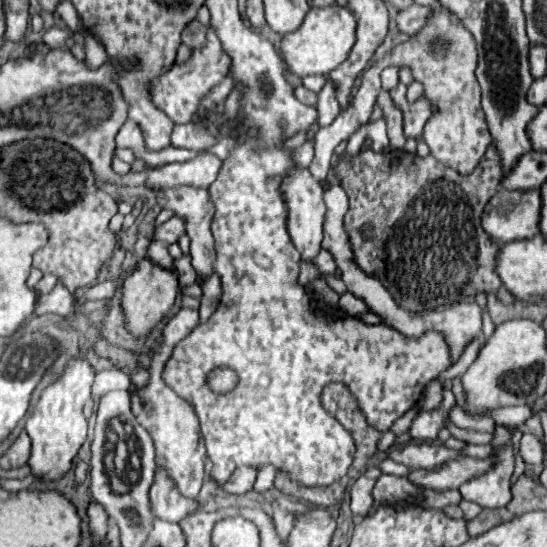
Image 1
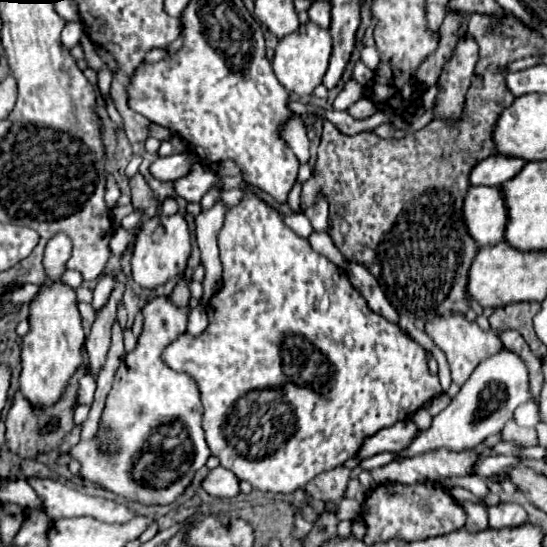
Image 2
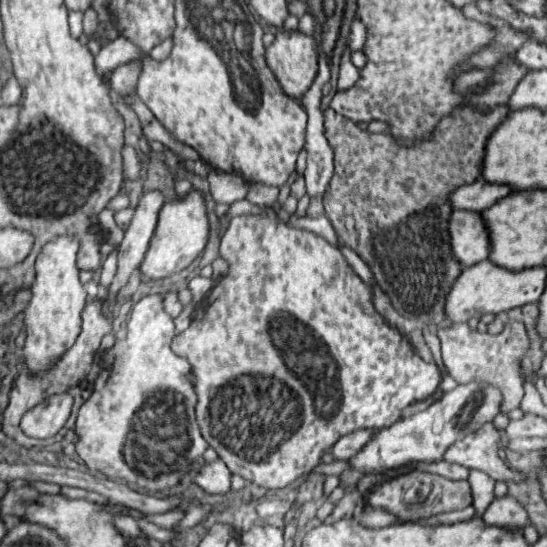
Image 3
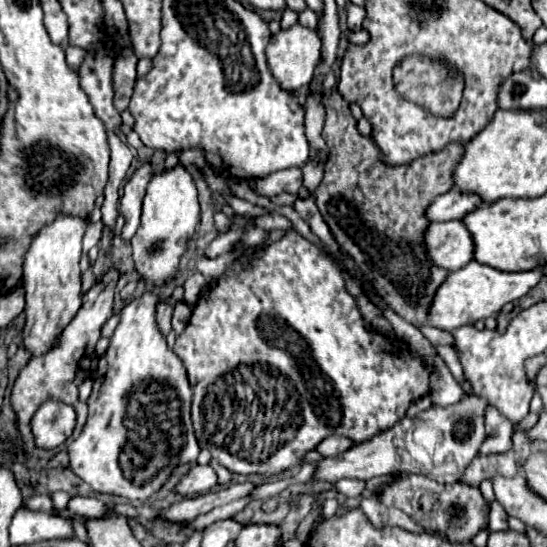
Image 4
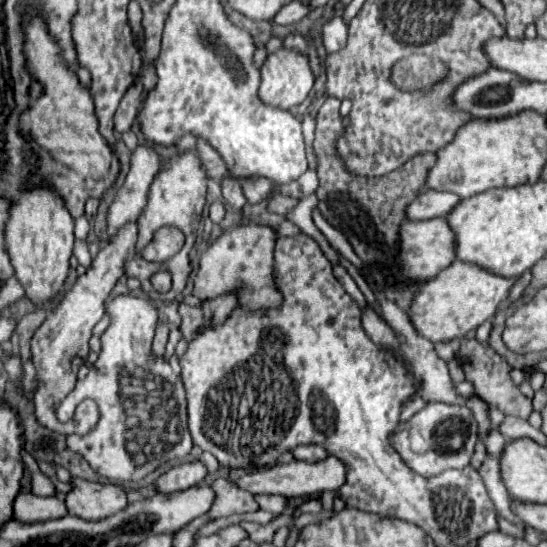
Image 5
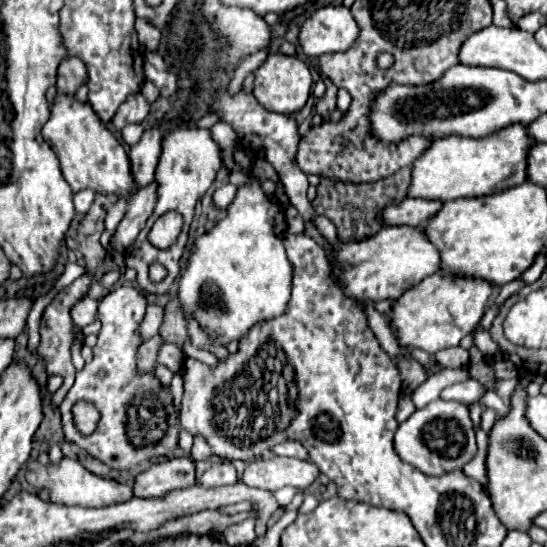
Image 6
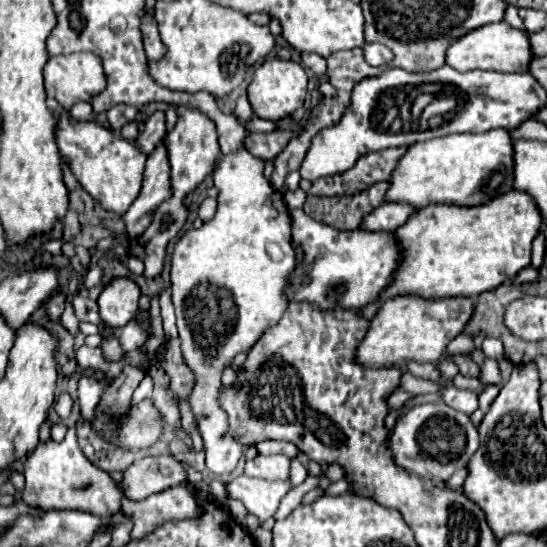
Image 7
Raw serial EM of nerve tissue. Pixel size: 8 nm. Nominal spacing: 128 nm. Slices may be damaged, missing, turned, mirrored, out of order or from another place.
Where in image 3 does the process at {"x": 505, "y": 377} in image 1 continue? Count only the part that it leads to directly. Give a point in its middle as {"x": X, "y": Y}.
{"x": 426, "y": 437}

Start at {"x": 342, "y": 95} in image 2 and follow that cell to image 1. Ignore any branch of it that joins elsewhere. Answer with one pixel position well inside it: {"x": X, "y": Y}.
{"x": 285, "y": 351}

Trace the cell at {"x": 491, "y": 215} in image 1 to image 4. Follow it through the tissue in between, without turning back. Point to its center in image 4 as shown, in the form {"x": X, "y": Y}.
{"x": 449, "y": 246}

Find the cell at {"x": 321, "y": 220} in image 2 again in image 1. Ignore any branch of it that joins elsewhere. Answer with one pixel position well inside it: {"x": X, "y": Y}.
{"x": 326, "y": 263}

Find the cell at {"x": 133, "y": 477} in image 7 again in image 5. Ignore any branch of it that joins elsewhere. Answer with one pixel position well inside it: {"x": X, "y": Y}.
{"x": 184, "y": 476}

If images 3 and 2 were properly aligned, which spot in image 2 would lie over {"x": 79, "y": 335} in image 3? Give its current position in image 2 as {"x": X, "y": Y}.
{"x": 77, "y": 331}

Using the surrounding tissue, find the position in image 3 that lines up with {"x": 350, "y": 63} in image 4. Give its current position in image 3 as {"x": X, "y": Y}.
{"x": 342, "y": 78}

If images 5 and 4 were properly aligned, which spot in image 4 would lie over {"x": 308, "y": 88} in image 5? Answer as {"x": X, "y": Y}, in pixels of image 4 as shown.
{"x": 309, "y": 75}

